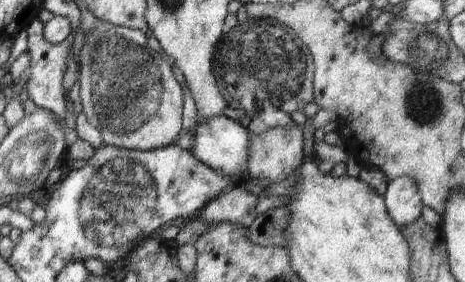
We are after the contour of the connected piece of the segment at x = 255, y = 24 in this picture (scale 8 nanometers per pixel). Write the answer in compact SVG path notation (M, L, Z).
M273 18L250 19L244 27L237 26L224 33L214 51L212 70L228 105L223 109L223 115L232 120L239 121L245 114L255 116L262 110L264 103L270 103L271 106L291 114L293 111L301 111L314 99L314 61L307 46L297 40L291 29Z

